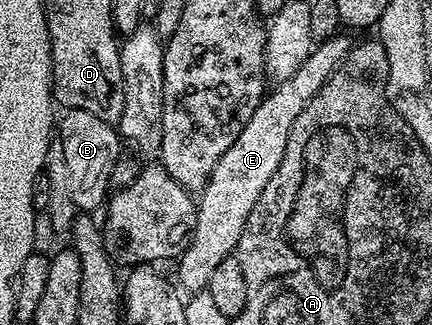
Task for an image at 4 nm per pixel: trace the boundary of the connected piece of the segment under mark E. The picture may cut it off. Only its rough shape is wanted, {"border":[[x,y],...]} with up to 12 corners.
{"border":[[353,40],[316,43],[264,95],[197,196],[178,283],[204,291],[277,174],[297,114]]}

